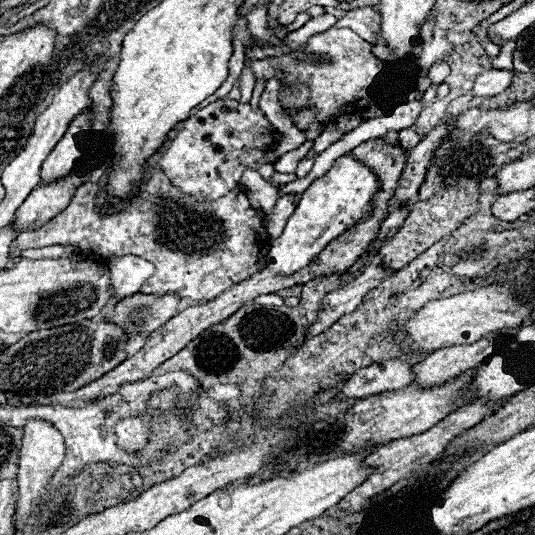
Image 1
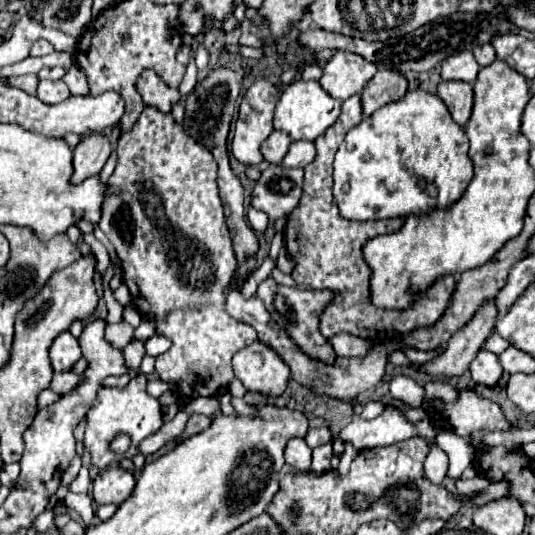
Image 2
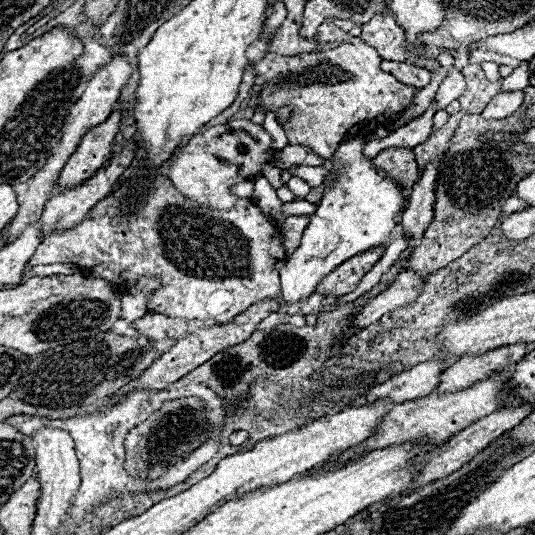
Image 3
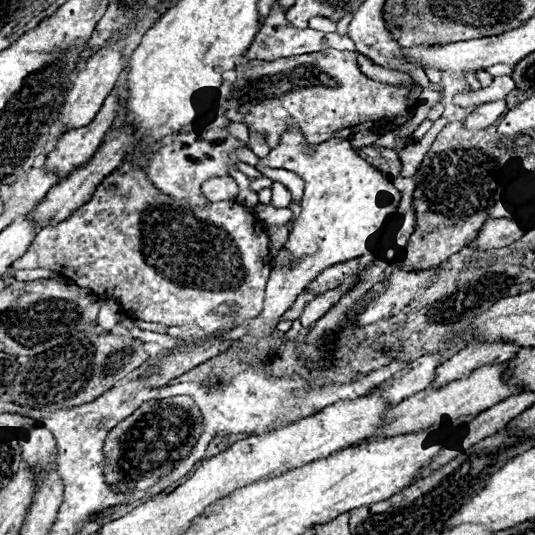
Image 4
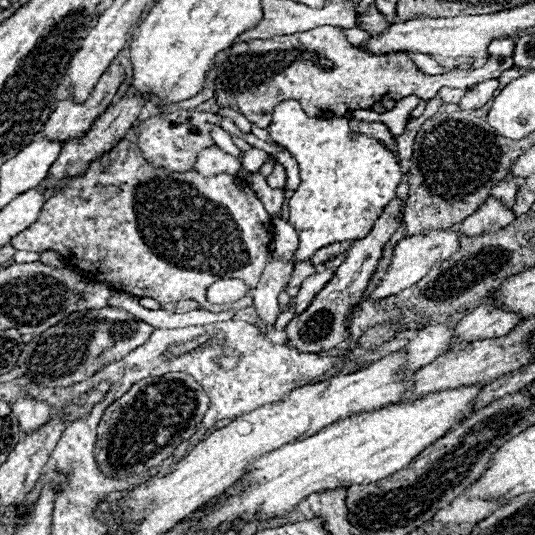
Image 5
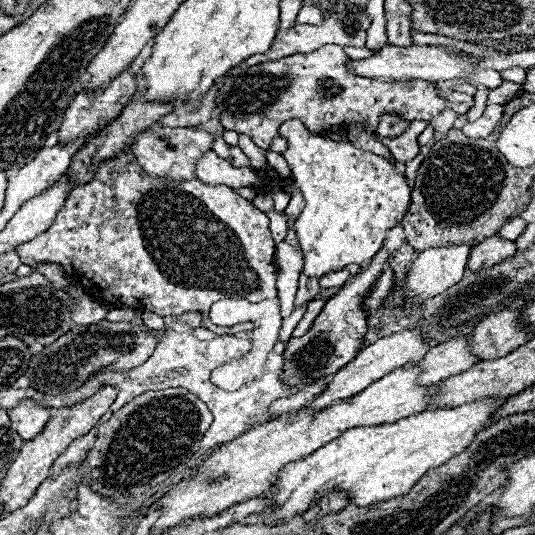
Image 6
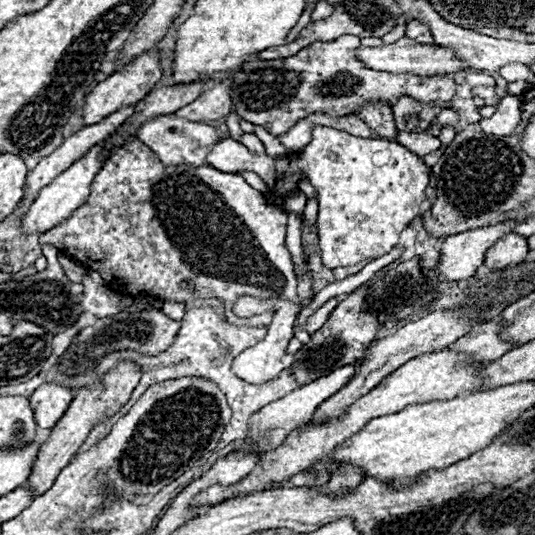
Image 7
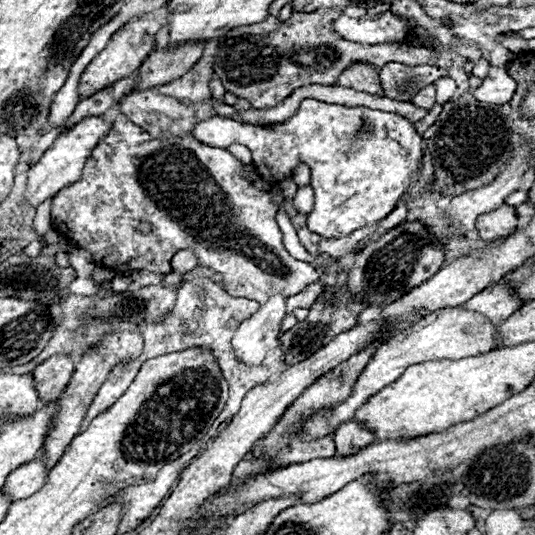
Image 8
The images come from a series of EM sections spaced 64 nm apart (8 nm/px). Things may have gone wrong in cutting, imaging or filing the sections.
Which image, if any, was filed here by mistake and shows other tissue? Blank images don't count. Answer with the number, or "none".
2

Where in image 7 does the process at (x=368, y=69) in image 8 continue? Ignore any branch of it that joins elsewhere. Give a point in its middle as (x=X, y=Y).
(x=379, y=115)

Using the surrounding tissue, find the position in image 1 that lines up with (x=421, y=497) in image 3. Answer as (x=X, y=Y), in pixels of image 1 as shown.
(x=408, y=481)

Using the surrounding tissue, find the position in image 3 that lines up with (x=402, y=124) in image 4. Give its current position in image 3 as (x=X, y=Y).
(x=418, y=119)

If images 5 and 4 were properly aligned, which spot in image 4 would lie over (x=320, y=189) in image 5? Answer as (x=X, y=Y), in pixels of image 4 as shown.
(x=323, y=211)

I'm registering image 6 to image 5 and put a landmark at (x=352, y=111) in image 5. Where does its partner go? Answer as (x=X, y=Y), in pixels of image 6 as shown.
(x=359, y=134)

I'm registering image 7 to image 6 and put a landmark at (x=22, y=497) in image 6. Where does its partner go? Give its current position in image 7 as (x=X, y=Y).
(x=41, y=490)

